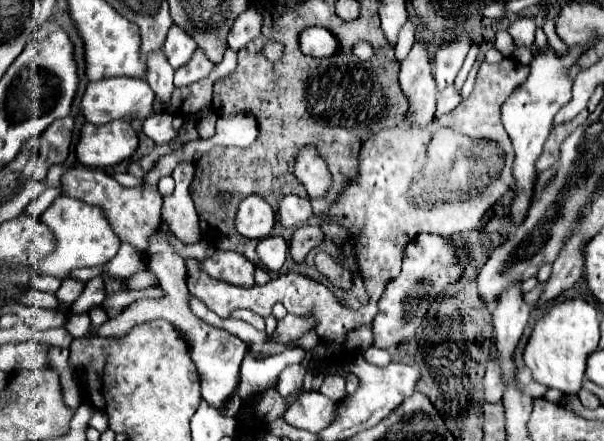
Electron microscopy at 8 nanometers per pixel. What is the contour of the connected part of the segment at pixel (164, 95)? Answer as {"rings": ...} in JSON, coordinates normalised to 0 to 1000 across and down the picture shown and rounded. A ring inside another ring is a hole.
{"rings":[[[268,113],[245,122],[245,177],[242,177],[242,186],[248,190],[248,200],[255,204],[258,222],[268,236],[281,236],[281,218],[288,204],[285,172],[288,172],[288,159],[281,150],[275,150],[275,136],[268,136]]]}

